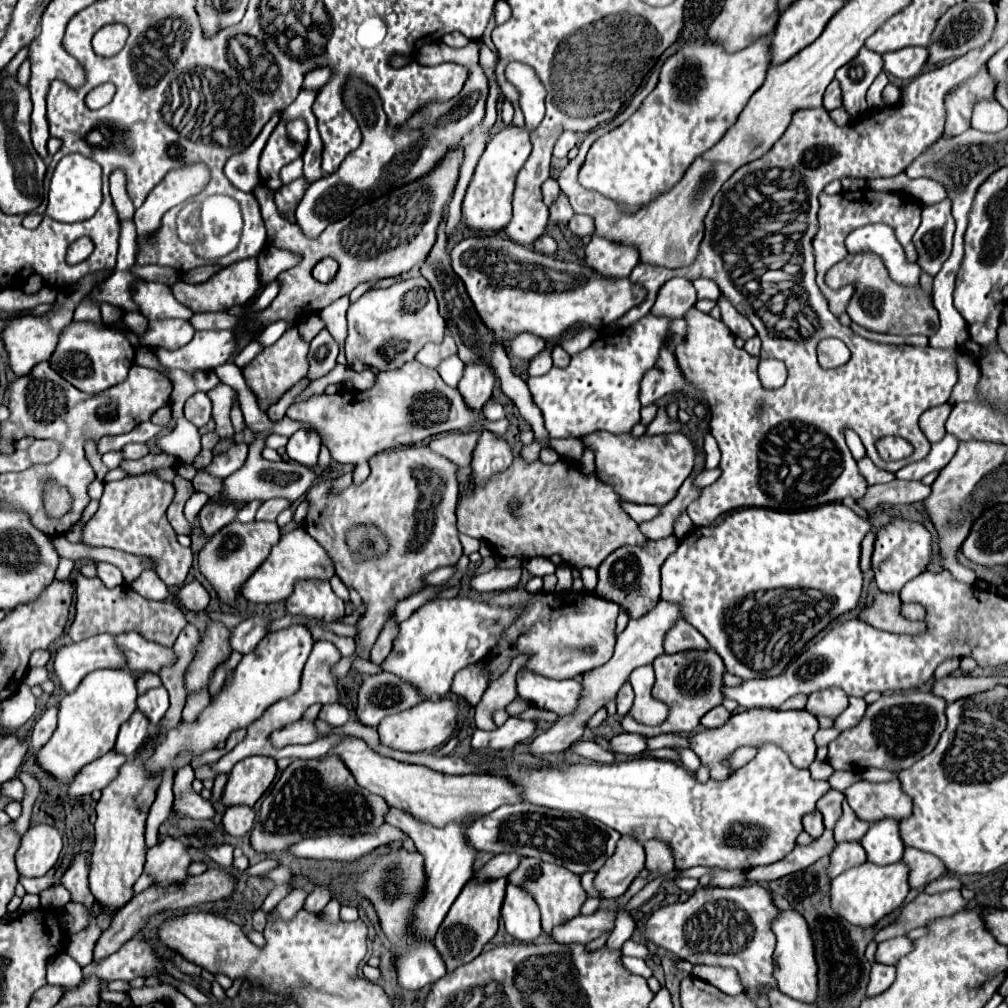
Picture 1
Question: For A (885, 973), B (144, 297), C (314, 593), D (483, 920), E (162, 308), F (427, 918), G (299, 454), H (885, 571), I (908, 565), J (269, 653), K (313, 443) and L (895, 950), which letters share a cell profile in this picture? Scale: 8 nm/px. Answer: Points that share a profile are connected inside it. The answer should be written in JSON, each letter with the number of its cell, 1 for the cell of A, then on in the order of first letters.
{"A":1,"B":2,"C":3,"D":4,"E":2,"F":5,"G":6,"H":7,"I":7,"J":8,"K":6,"L":9}

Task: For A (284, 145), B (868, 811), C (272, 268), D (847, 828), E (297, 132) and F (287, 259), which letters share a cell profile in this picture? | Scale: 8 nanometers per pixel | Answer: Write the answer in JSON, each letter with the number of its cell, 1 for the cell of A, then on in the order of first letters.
{"A":1,"B":2,"C":3,"D":4,"E":5,"F":3}

